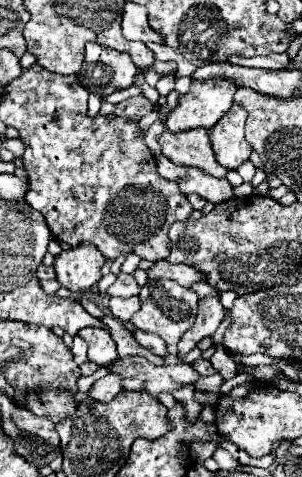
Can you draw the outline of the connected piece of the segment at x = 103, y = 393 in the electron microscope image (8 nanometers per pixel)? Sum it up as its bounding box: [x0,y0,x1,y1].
[88,373,122,403]

